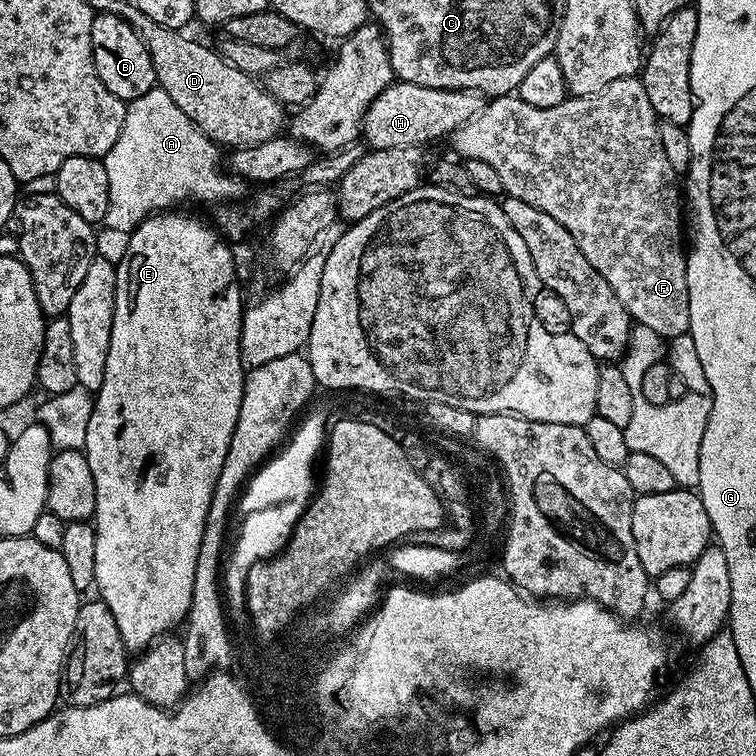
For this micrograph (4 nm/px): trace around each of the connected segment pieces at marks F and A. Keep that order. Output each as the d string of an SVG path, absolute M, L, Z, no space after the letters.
M636 76L618 78L618 82L610 82L606 90L598 94L589 96L572 96L564 99L558 106L549 108L539 108L530 106L530 102L522 102L519 95L509 94L489 99L485 103L483 110L478 113L473 120L466 122L458 130L454 130L450 137L450 143L457 157L464 160L477 160L487 162L489 166L494 166L498 170L498 175L502 177L502 186L507 195L514 198L522 198L522 202L530 202L530 206L538 206L538 210L546 210L550 218L555 218L557 222L562 222L566 230L570 230L570 238L578 242L578 250L586 254L586 262L610 282L610 290L618 294L618 302L626 306L626 310L632 315L633 321L642 326L650 326L660 336L671 338L671 336L685 335L688 332L690 322L690 298L688 297L688 283L686 282L686 270L688 269L688 258L686 255L686 228L680 225L680 200L682 204L682 184L678 181L678 173L674 166L666 158L666 153L662 151L662 138L660 137L661 121L658 119L654 106L650 106L650 98L646 95L646 86Z
M159 86L127 101L126 118L122 122L118 142L114 142L114 146L110 146L108 153L102 157L106 178L110 178L110 206L106 206L103 227L112 232L128 234L149 216L180 206L183 200L235 201L242 184L235 175L220 172L219 151L221 149L214 143L213 137L207 136L197 124L190 122L190 118L186 118L186 114L174 106L174 98L170 98L170 94Z

